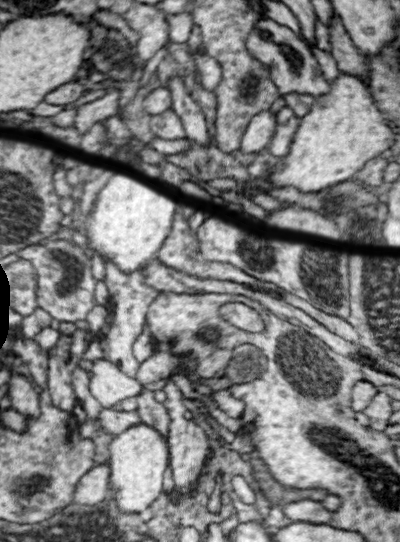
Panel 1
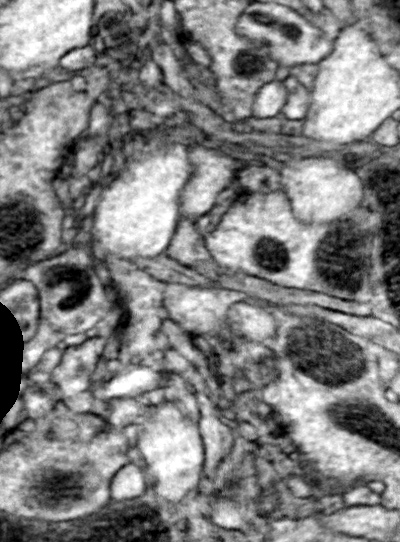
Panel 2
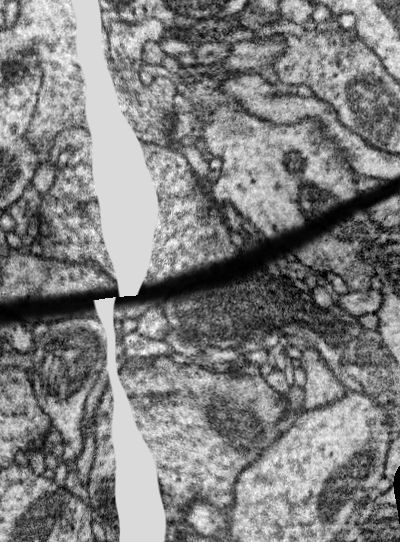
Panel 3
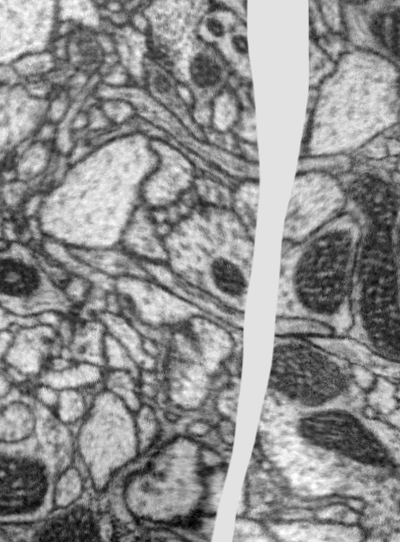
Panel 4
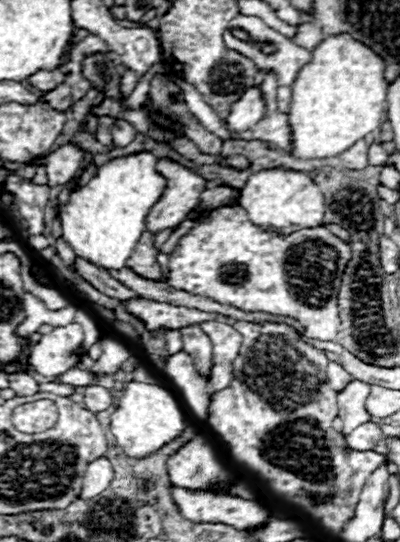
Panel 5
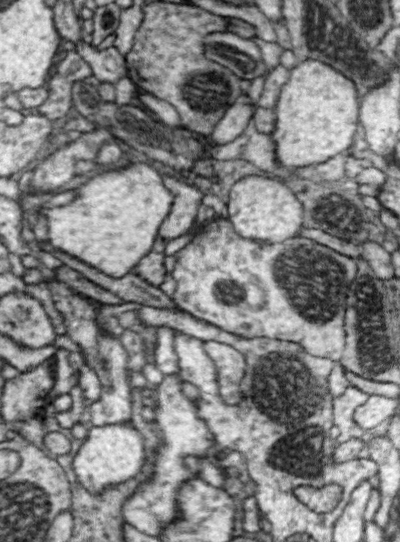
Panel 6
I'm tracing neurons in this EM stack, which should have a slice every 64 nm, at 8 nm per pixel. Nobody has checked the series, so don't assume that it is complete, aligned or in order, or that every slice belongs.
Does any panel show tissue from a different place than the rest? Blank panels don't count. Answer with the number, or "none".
3

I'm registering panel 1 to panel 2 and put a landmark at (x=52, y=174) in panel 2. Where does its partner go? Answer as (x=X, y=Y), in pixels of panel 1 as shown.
(x=47, y=158)

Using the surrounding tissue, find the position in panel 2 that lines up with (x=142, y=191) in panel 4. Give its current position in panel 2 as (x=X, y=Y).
(x=186, y=196)

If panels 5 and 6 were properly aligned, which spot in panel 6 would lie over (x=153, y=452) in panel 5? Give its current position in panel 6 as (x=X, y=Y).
(x=114, y=501)

